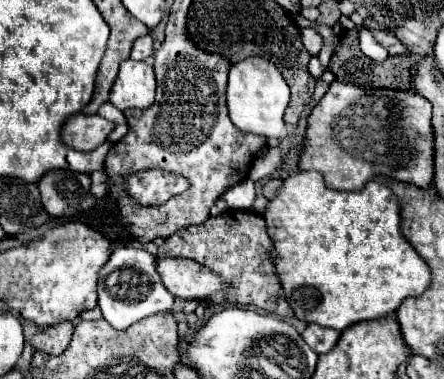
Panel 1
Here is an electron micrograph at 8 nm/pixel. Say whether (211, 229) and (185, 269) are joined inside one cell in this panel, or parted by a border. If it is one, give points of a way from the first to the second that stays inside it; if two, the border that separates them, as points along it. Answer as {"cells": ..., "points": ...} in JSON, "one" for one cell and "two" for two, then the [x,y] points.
{"cells":"two","points":[[157,257],[181,256],[194,260],[194,262],[198,262],[198,264],[202,264],[202,266],[212,270],[214,274],[221,276],[225,282]]}

